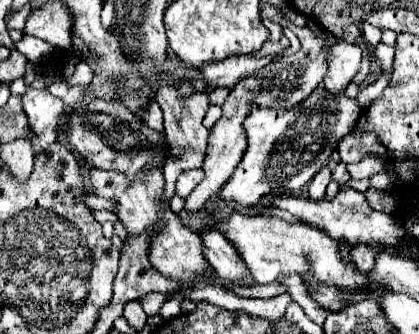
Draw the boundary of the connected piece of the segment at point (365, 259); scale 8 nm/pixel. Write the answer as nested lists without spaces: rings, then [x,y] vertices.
[[[357,243],[355,247],[351,247],[351,261],[359,267],[359,271],[363,271],[363,275],[367,275],[367,271],[371,271],[371,267],[375,265],[375,255],[379,251],[383,251],[385,247],[373,243],[373,245],[367,245],[367,243]]]

